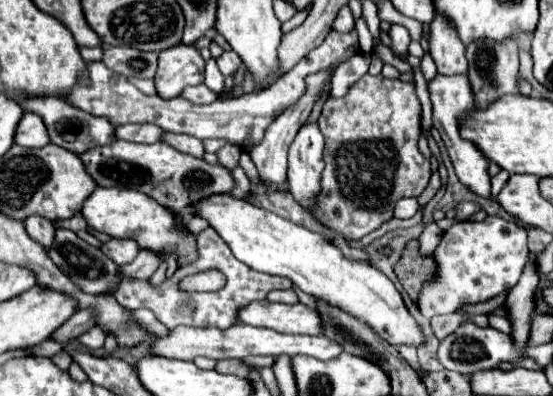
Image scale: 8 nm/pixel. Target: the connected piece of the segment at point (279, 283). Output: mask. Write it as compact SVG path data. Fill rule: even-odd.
M210 227L200 231L198 235L198 243L200 243L200 259L194 261L190 267L180 267L172 279L164 281L158 287L152 287L148 281L124 281L120 285L120 289L114 293L116 301L126 307L126 309L140 309L146 307L150 309L160 323L164 323L168 329L178 327L178 325L192 325L192 327L230 327L236 323L236 311L238 307L244 307L252 301L262 301L266 299L266 295L274 289L292 289L292 283L288 283L288 279L280 279L274 275L264 275L260 271L252 271L248 265L240 263L230 247L224 243L224 239L220 239L220 235L216 235ZM208 269L216 269L220 273L224 273L226 277L226 285L220 291L212 291L212 293L186 293L178 287L180 279L188 277L188 275L196 275L200 271L208 271Z

